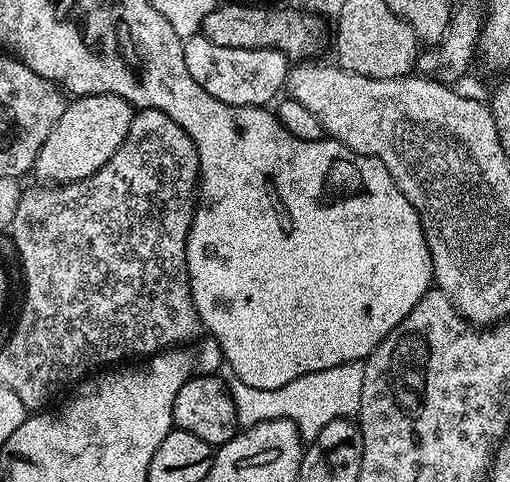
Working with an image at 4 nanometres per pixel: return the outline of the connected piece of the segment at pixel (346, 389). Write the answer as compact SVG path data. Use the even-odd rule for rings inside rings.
M363 363L333 365L333 369L321 369L317 373L305 373L281 389L253 389L236 378L229 386L233 405L237 409L240 428L252 427L270 419L288 419L297 425L299 436L310 441L329 425L329 421L351 417L361 405L361 385L363 384Z

